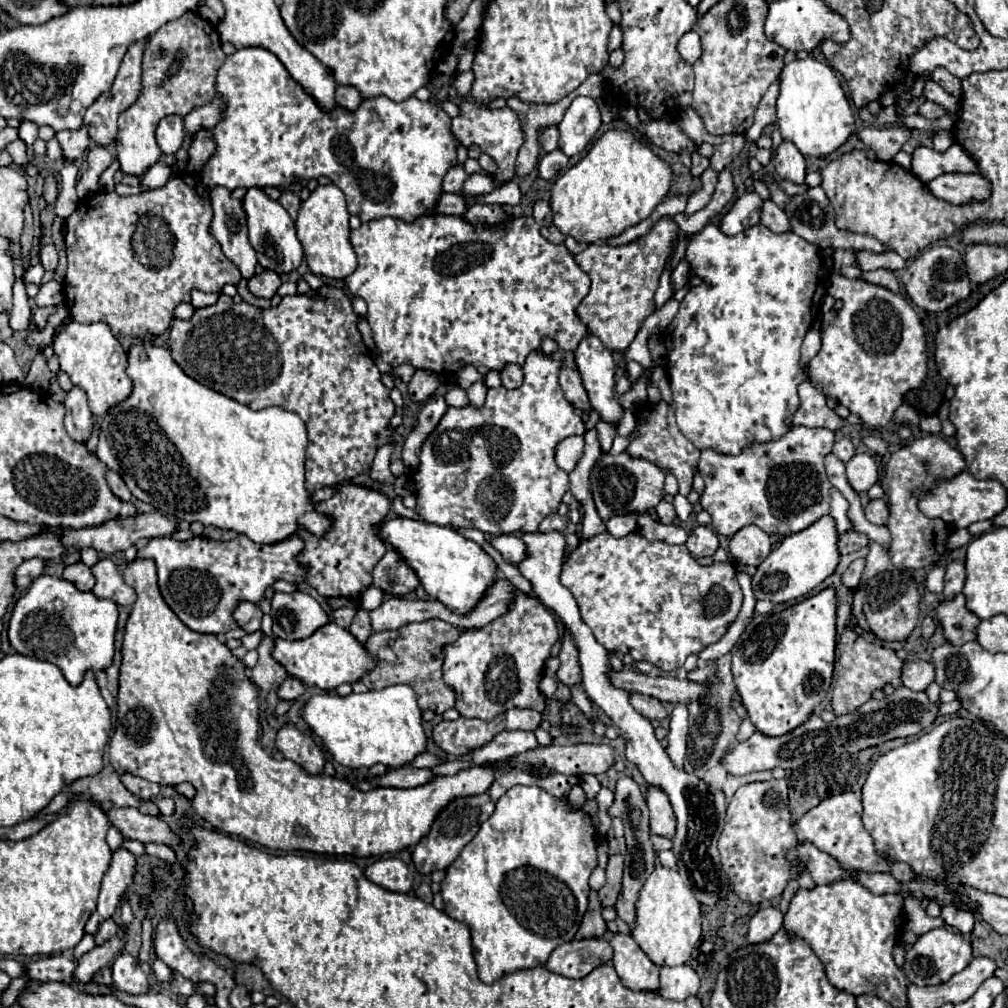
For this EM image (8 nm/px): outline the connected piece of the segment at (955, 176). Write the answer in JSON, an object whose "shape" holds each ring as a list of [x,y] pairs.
{"shape":[[[942,173],[928,183],[928,189],[944,201],[964,205],[972,199],[984,201],[990,185],[978,173]]]}

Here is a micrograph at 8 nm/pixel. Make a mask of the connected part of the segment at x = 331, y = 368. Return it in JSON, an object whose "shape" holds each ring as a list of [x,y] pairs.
{"shape":[[[322,285],[320,289],[314,291],[314,295],[288,295],[288,297],[282,297],[282,301],[276,305],[276,307],[270,307],[270,309],[258,309],[254,305],[248,305],[248,303],[234,303],[232,297],[220,293],[218,295],[218,301],[214,305],[208,305],[208,307],[202,307],[202,309],[196,309],[194,315],[188,319],[188,321],[182,321],[182,319],[174,319],[172,325],[170,325],[170,351],[172,351],[172,359],[176,361],[176,365],[192,379],[196,379],[198,383],[242,403],[242,405],[248,405],[250,409],[266,409],[266,407],[282,407],[286,411],[294,411],[302,417],[302,421],[306,423],[306,429],[308,429],[308,451],[306,451],[306,487],[310,491],[318,491],[322,487],[328,487],[328,485],[336,485],[336,483],[348,483],[352,481],[358,473],[362,471],[368,471],[372,467],[372,461],[374,461],[374,455],[376,455],[376,449],[382,445],[382,443],[388,443],[392,439],[392,431],[388,429],[388,423],[390,423],[390,417],[394,415],[394,403],[390,399],[390,389],[380,381],[382,373],[378,371],[378,367],[374,365],[364,341],[362,341],[362,335],[358,331],[358,321],[362,317],[356,315],[352,311],[352,303],[350,303],[350,297],[338,289],[338,287],[332,287],[332,285]]]}

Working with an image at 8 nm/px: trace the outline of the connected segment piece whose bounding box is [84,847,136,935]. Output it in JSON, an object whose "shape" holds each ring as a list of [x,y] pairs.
{"shape":[[[122,847],[112,855],[112,863],[110,863],[110,867],[104,873],[104,879],[102,879],[98,907],[90,915],[90,919],[84,927],[84,933],[94,935],[98,931],[100,923],[114,915],[116,907],[120,905],[120,897],[126,893],[126,889],[132,883],[134,865],[136,865],[136,857]]]}

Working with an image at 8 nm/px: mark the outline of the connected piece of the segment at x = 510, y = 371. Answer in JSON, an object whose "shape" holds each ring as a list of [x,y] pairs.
{"shape":[[[508,363],[502,371],[500,371],[500,377],[502,377],[502,385],[508,387],[508,389],[514,389],[514,387],[520,387],[522,385],[522,367],[516,365],[516,363]]]}

